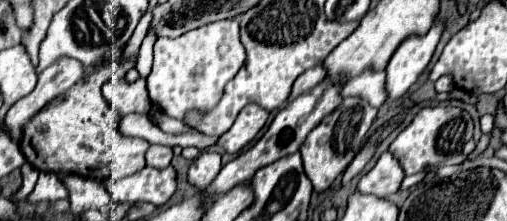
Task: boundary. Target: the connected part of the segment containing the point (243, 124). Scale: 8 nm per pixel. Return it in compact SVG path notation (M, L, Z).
M248 104L240 110L234 126L220 136L220 140L216 145L208 148L209 150L216 150L219 154L238 154L244 146L248 146L256 134L264 128L268 120L268 112L262 110L258 104Z

